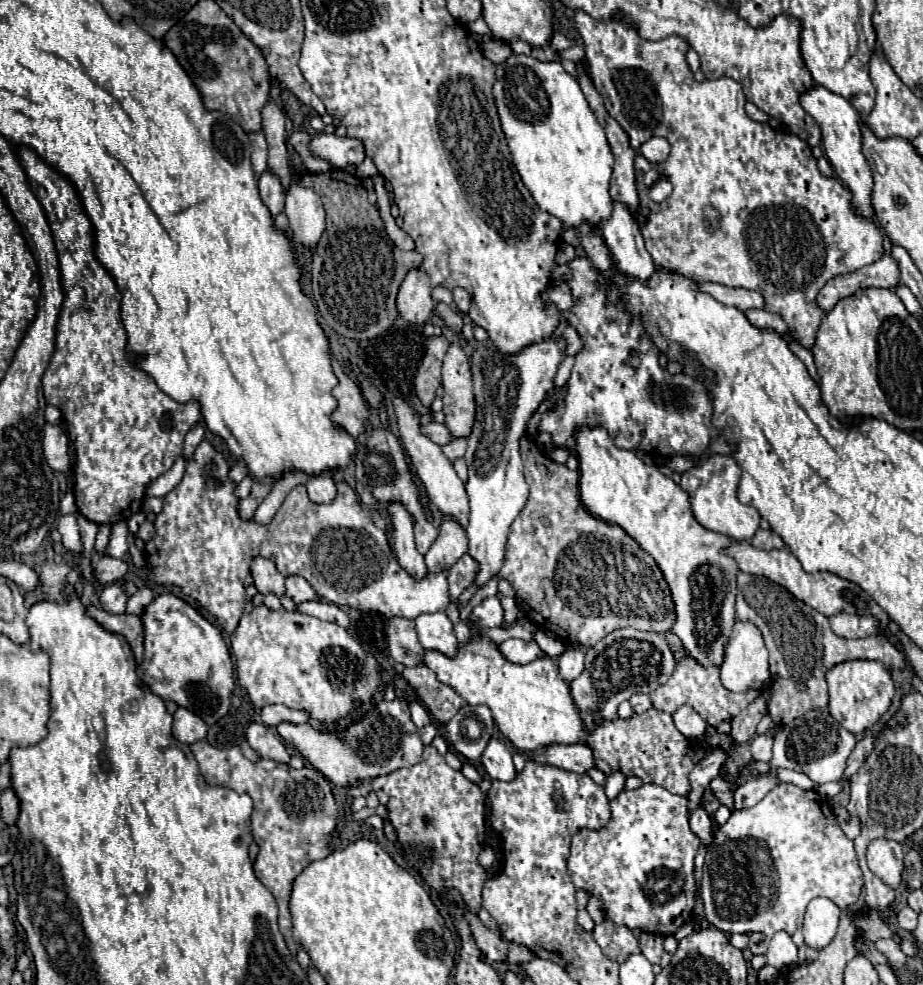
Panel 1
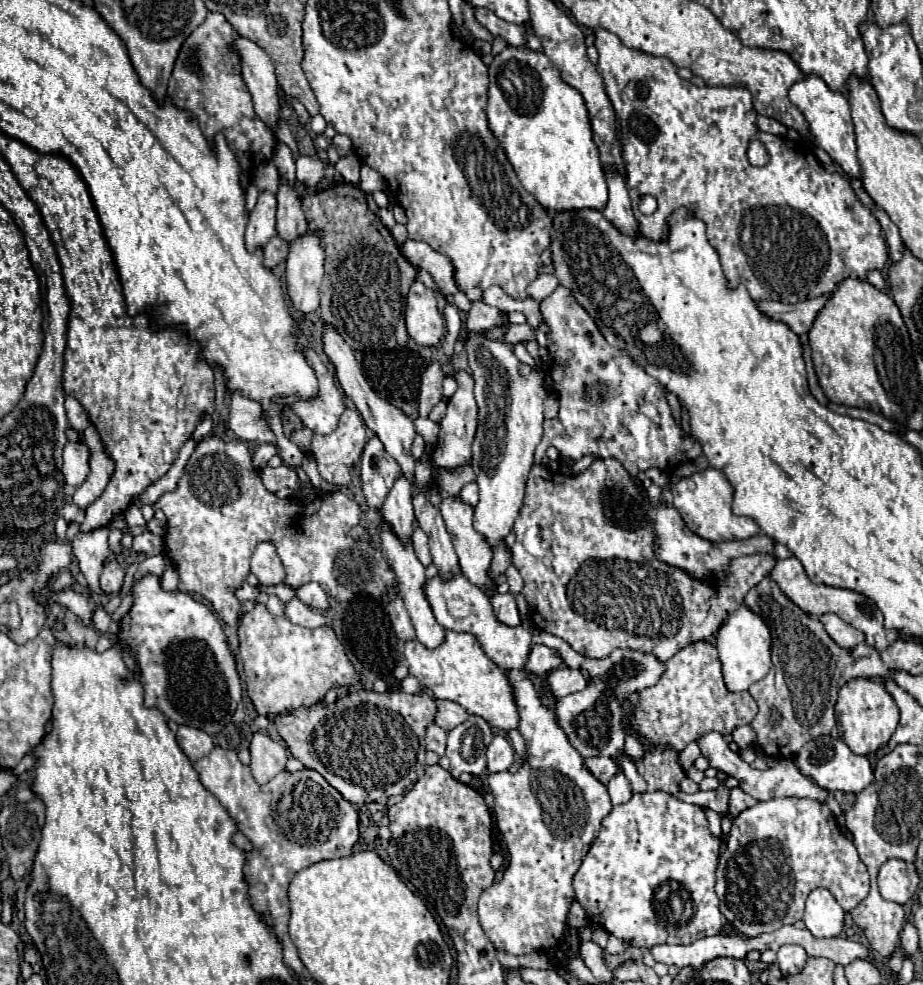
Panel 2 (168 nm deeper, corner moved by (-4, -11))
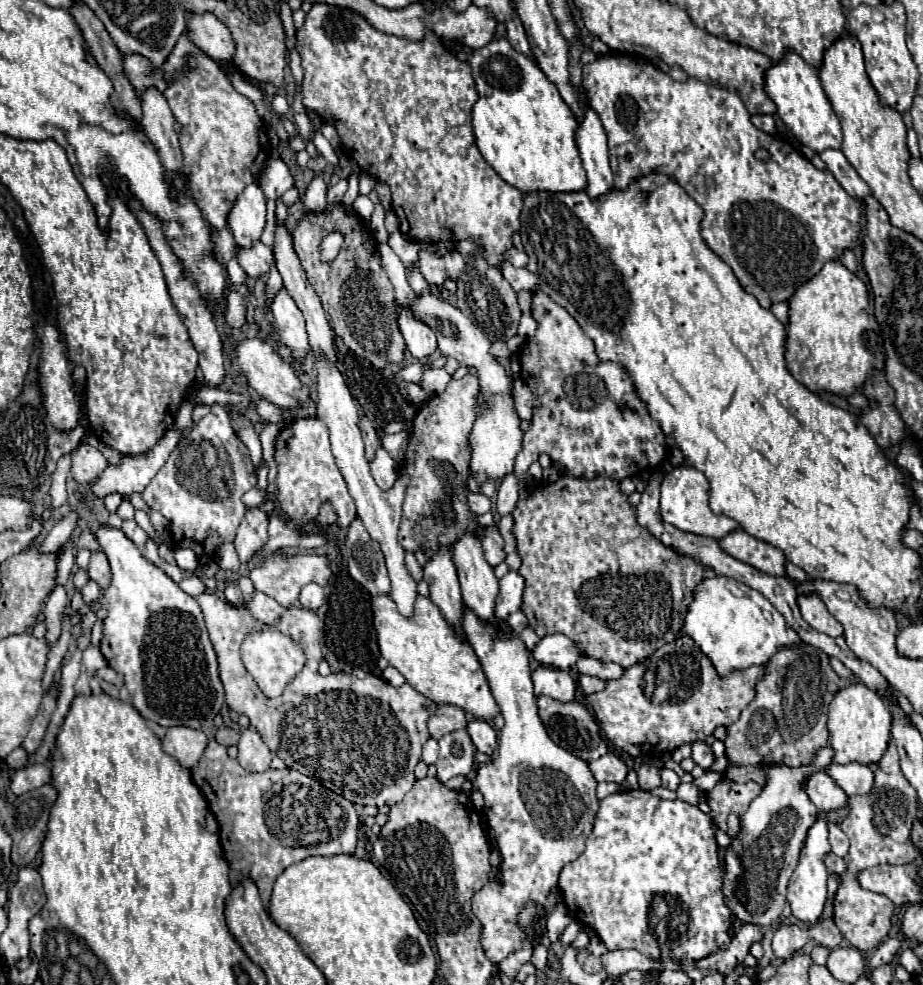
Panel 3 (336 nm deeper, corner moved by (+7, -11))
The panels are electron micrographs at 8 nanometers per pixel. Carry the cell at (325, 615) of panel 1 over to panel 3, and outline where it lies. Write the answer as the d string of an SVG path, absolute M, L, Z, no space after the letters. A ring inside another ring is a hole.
M258 590L254 592L250 602L244 602L244 608L248 608L254 618L258 618L260 622L266 622L266 624L276 624L284 612L284 608L278 606L278 602L274 602L274 598L270 598Z

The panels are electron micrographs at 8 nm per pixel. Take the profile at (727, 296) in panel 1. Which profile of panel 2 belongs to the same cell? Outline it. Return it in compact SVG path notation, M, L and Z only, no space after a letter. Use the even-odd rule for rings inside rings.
M823 294L819 298L811 298L805 302L797 304L781 304L781 302L769 302L769 300L759 300L757 308L767 316L773 318L775 322L785 322L797 336L805 338L807 332L811 330L817 314L821 308L829 302L831 294Z

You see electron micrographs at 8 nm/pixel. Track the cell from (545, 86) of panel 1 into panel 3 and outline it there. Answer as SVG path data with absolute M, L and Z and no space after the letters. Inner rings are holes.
M506 38L474 50L468 64L478 92L472 108L472 128L486 162L520 192L584 190L586 172L574 140L578 122L538 64L516 52Z

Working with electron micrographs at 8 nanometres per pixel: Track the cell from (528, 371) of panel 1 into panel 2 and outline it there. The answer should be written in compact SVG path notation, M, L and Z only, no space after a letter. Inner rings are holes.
M483 334L467 336L465 348L479 406L479 426L471 458L471 468L477 474L479 484L479 502L475 506L473 526L489 542L491 550L495 550L509 536L523 506L525 482L533 466L533 452L543 434L543 410L551 378L541 368L523 364L509 344L487 340Z

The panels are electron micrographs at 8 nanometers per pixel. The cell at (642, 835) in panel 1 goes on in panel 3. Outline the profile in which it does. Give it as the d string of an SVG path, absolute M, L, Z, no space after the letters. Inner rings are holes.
M626 790L600 800L586 850L560 872L558 886L570 916L596 932L608 950L634 948L648 958L702 960L730 944L730 908L722 894L722 864L716 826L698 806L662 800L646 790Z

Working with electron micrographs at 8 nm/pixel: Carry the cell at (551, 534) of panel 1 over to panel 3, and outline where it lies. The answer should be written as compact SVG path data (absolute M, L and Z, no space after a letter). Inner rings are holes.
M562 476L554 484L534 488L528 500L518 500L512 512L512 532L522 556L518 572L526 578L522 612L540 638L554 632L566 634L586 656L616 662L622 668L642 662L660 646L678 638L696 584L702 578L714 576L714 570L658 542L646 528L638 526L636 515L636 507L620 492L618 482L604 476L594 480Z

